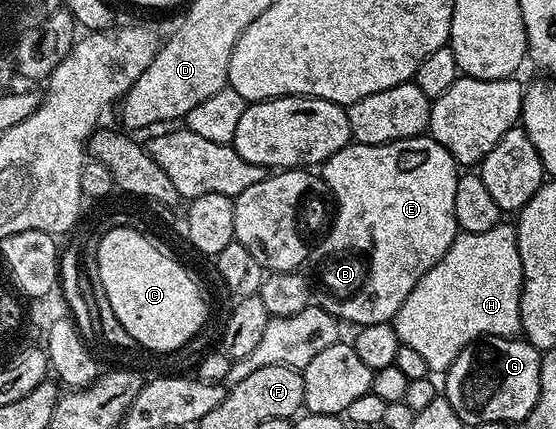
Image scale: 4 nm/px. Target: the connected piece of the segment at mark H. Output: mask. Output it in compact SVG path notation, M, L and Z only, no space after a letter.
M501 224L490 228L490 232L474 232L473 234L457 233L450 244L446 256L414 284L414 292L406 296L402 308L398 308L394 319L396 335L401 346L415 348L423 356L429 371L447 372L450 364L471 342L485 336L494 338L510 338L521 333L520 301L522 300L522 256L518 256L518 240L516 227L512 224Z

